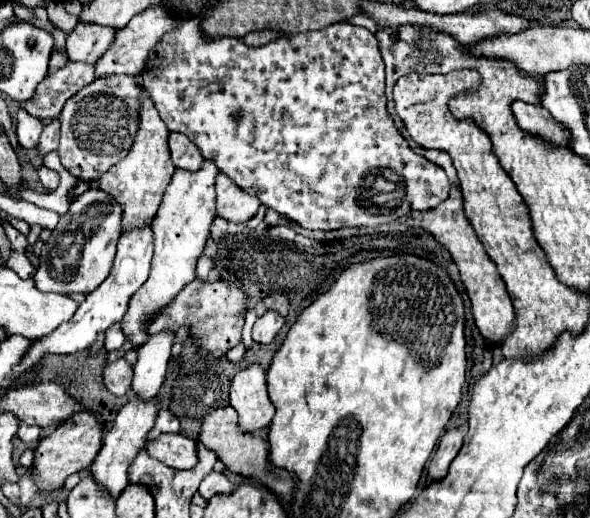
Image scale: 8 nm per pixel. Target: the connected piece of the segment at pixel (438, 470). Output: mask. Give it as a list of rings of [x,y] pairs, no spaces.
[[[458,428],[448,430],[442,436],[442,440],[428,464],[428,482],[438,482],[448,474],[448,466],[456,458],[456,454],[462,446],[462,440],[464,440],[464,430],[458,430]]]

